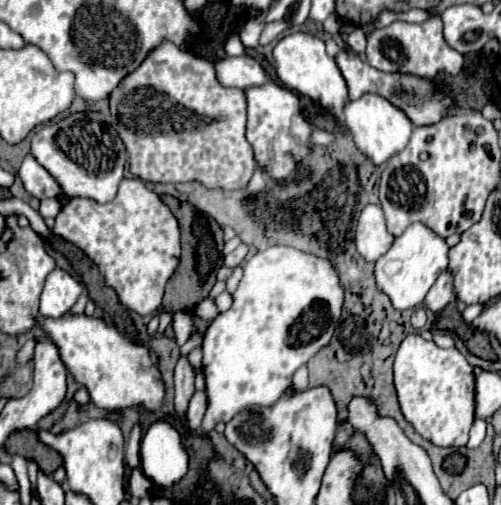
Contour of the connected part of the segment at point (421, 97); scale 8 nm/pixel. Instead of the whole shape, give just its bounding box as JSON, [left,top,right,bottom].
[335,49,453,125]

